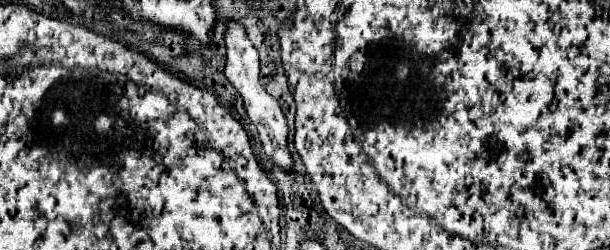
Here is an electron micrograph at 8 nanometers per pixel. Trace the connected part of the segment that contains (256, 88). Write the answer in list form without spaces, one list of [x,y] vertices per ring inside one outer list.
[[[228,22],[228,30],[226,30],[226,48],[228,48],[228,62],[226,62],[226,78],[228,82],[238,90],[238,94],[244,98],[244,106],[248,112],[248,118],[252,120],[252,124],[256,124],[258,128],[258,136],[260,136],[260,144],[264,148],[264,154],[268,156],[268,160],[278,166],[284,172],[290,172],[294,166],[294,158],[288,150],[288,124],[286,118],[282,114],[282,108],[278,104],[276,98],[272,98],[264,86],[260,84],[260,68],[258,68],[258,52],[252,46],[252,42],[246,36],[244,26],[236,24],[236,22]]]

